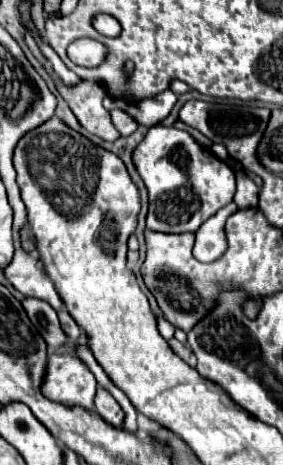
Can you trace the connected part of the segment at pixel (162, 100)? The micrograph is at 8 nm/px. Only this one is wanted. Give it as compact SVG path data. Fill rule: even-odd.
M171 90L159 92L153 98L145 98L141 102L123 102L123 98L111 98L109 94L103 98L103 106L105 110L123 110L127 112L131 118L135 118L139 124L143 126L155 126L159 124L173 108L173 104L177 102L177 94L173 94Z

